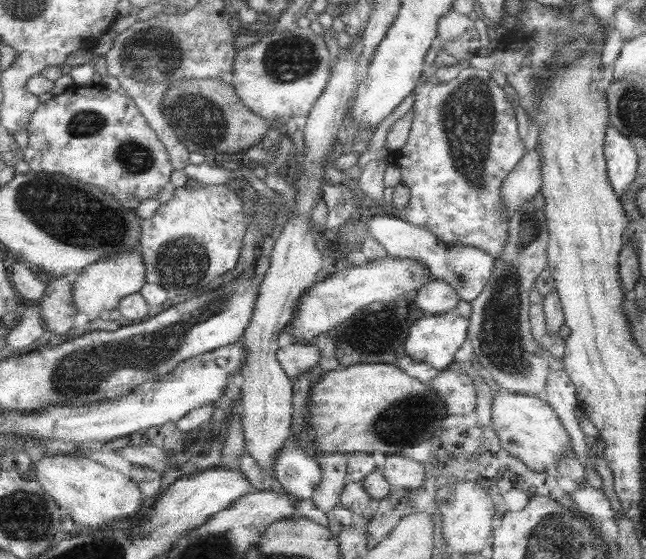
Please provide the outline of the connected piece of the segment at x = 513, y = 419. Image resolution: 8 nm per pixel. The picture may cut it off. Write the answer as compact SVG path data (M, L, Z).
M494 388L492 398L492 425L500 444L512 456L518 456L534 472L545 471L568 451L572 451L569 434L558 419L556 412L542 397L513 393L508 389Z

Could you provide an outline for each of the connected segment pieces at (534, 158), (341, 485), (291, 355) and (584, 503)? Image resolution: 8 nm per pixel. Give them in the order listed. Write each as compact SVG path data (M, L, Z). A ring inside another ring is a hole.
M537 148L525 152L520 162L506 175L502 181L501 195L503 210L512 216L520 210L542 186L541 160Z
M343 453L317 455L322 465L323 481L312 500L325 513L341 504L346 487L352 482L349 473L349 455Z
M312 345L282 346L279 359L286 372L296 380L301 374L318 367L322 358L322 351Z
M587 483L578 485L570 495L575 508L588 516L596 524L602 520L615 522L616 512L612 509L610 501L600 489Z

